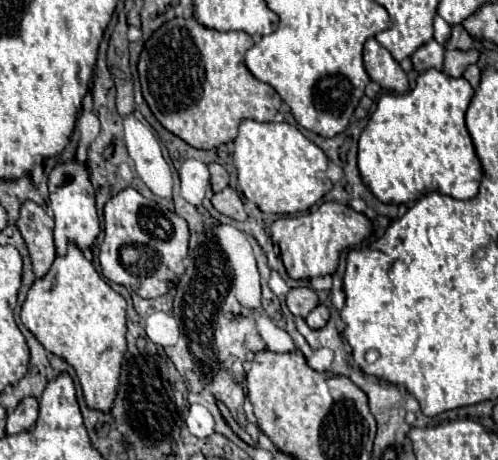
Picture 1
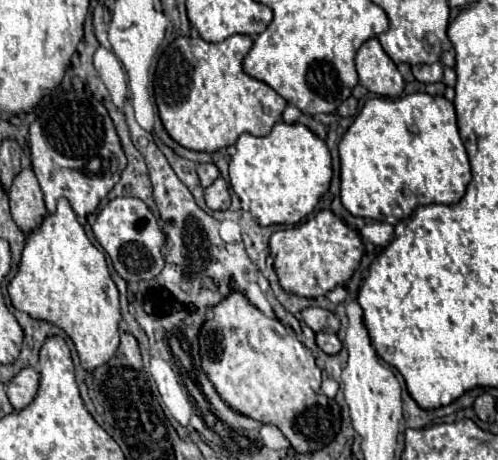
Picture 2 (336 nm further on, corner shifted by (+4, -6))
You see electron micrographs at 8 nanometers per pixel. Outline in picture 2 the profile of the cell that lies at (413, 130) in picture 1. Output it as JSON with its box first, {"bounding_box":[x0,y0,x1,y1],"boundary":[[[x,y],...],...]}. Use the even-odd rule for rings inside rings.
{"bounding_box":[340,93,472,225],"boundary":[[[412,93],[398,99],[368,99],[340,141],[340,163],[342,205],[356,217],[368,217],[390,225],[402,221],[418,205],[458,203],[472,179],[468,153],[456,127],[454,105],[446,97],[432,97],[428,93]]]}

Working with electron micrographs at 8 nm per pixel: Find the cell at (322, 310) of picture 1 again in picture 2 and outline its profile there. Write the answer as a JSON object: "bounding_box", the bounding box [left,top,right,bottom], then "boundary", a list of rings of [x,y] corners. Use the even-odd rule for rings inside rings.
{"bounding_box":[316,331,342,355],"boundary":[[[324,331],[316,333],[316,343],[328,355],[334,355],[334,353],[338,353],[342,349],[342,343],[334,333],[324,333]]]}

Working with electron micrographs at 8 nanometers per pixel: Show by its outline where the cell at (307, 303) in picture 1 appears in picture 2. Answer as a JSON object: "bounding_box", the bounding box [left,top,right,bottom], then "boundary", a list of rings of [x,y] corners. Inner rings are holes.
{"bounding_box":[300,307,340,333],"boundary":[[[306,307],[300,311],[302,315],[302,321],[314,331],[326,331],[326,333],[336,333],[338,327],[340,327],[340,319],[328,311],[328,309],[322,309],[322,307]]]}

